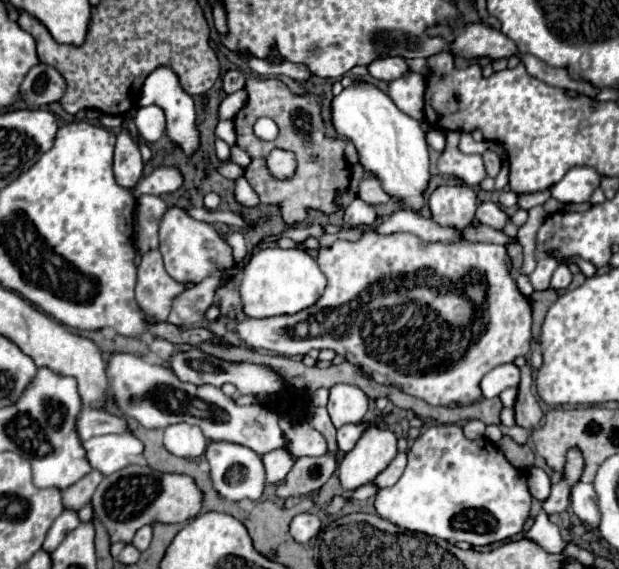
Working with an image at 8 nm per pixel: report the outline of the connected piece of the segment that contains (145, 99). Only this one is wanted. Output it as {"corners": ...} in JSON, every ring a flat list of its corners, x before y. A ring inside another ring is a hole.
{"corners":[[162,65,162,67,156,67,154,71,148,73,144,85,142,85,142,93,140,93,140,101,138,105,158,105,164,115,166,115,166,131,170,135,170,139,180,145,184,149,186,155,194,153,198,149,198,129,196,129,196,113,194,113,194,101,192,101,192,95,188,95,182,87,180,87,180,81,178,81,178,75,168,67,168,65]]}

